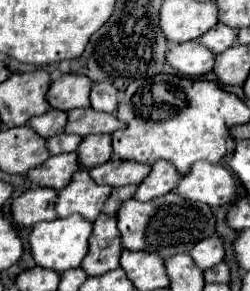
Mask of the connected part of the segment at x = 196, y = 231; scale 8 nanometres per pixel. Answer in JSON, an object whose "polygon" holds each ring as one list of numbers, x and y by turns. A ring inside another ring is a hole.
{"polygon":[[170,192,150,202,136,202,136,200,124,202,118,212,118,230,122,234,124,248,156,252,162,258,170,258,174,254,190,252,192,246,196,246,196,242,214,236,216,218,208,204,192,202,182,198,180,194]]}

